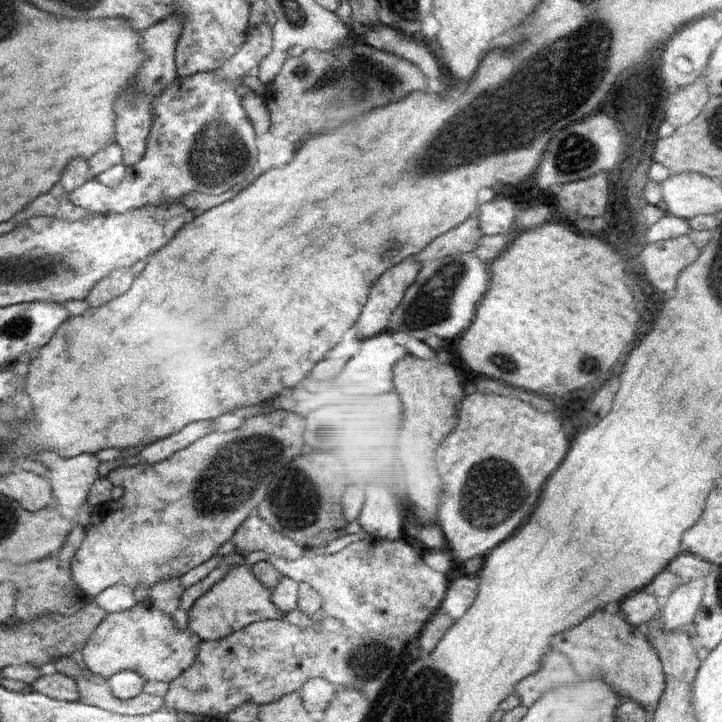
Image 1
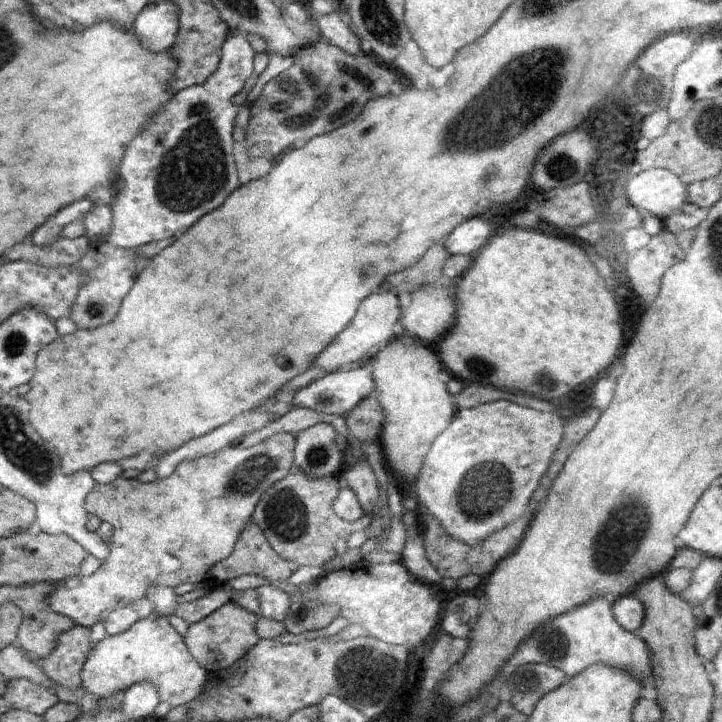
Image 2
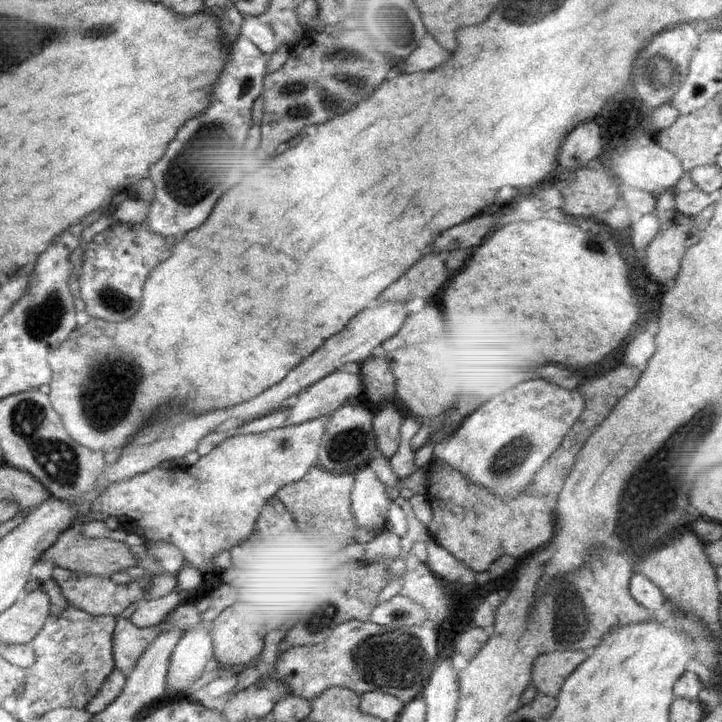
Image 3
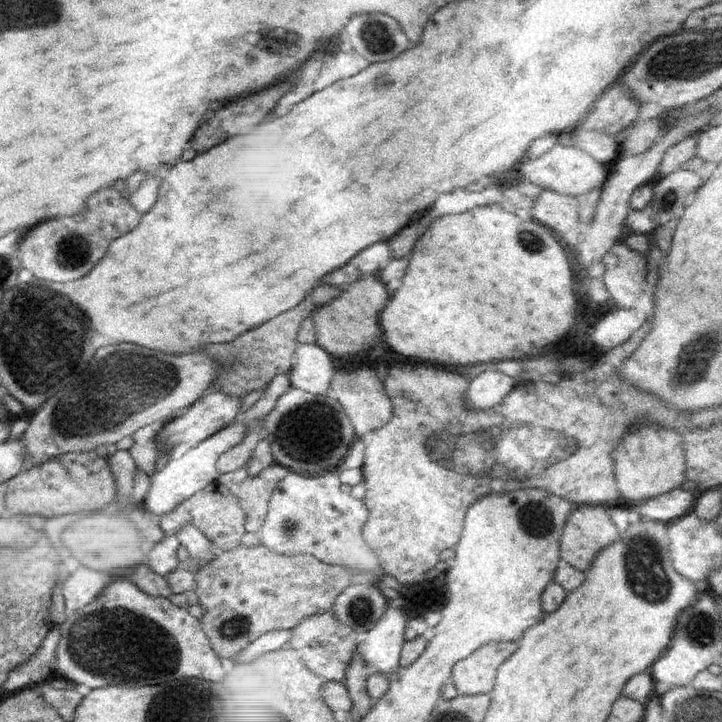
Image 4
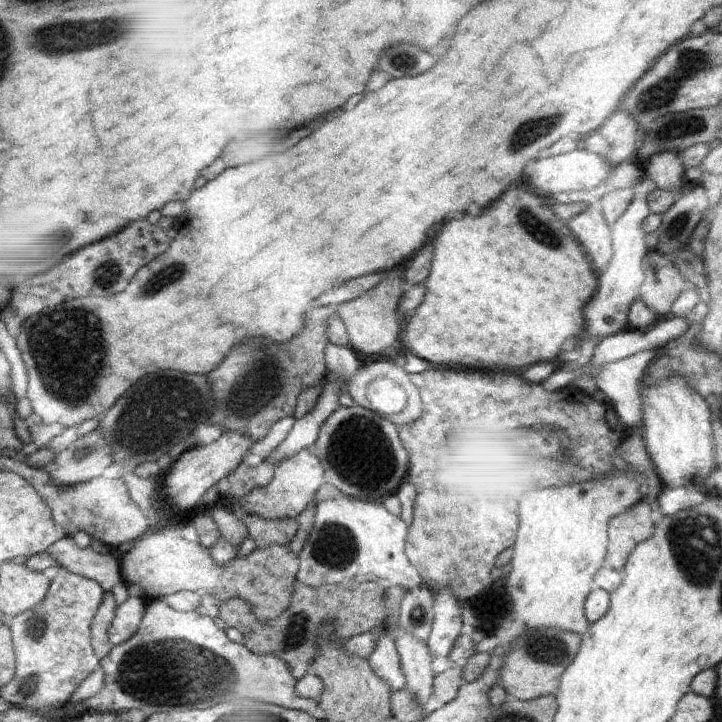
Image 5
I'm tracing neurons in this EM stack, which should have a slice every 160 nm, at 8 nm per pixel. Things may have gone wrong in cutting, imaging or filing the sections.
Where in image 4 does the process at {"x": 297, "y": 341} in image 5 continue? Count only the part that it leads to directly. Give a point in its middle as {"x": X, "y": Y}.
{"x": 258, "y": 356}

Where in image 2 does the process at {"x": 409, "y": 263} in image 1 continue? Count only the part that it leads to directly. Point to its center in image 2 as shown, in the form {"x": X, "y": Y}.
{"x": 378, "y": 322}

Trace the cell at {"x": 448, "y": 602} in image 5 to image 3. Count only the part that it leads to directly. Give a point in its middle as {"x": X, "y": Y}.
{"x": 442, "y": 694}

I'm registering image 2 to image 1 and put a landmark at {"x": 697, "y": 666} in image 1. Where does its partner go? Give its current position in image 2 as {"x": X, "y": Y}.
{"x": 697, "y": 668}

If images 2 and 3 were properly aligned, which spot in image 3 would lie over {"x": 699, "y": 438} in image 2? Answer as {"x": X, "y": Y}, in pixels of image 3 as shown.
{"x": 719, "y": 418}

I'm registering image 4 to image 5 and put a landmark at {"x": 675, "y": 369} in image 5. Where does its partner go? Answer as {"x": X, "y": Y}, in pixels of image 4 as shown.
{"x": 639, "y": 366}

